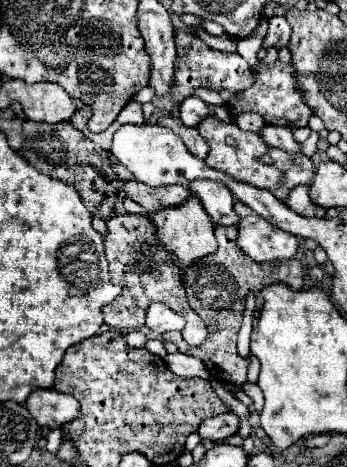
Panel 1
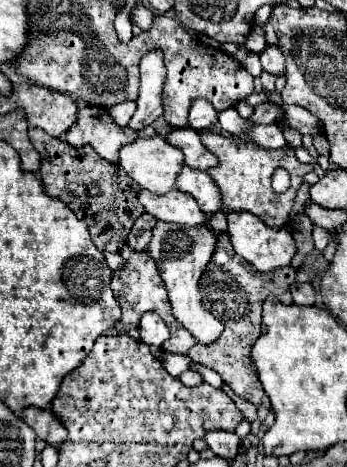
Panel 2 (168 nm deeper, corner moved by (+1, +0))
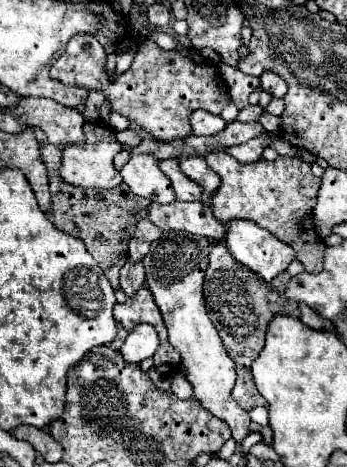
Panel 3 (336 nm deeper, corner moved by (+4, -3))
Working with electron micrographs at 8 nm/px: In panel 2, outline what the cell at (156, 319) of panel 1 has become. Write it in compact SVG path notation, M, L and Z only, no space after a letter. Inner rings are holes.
M147 311L141 317L139 323L139 341L147 343L147 345L157 345L161 347L163 341L167 341L171 337L171 331L167 327L167 323L163 319L159 319L159 315L155 315L153 311Z

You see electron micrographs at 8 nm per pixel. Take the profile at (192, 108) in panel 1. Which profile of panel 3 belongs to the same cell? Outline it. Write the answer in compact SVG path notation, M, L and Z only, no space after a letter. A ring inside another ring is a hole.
M196 110L190 116L190 122L192 122L192 130L196 136L212 136L212 134L218 134L220 130L224 130L224 126L226 126L222 116L214 116L204 110Z

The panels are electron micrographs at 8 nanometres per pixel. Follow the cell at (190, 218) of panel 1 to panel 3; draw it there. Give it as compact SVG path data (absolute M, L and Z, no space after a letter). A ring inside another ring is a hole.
M168 232L164 238L152 242L150 252L146 254L146 286L154 296L154 302L162 314L162 320L168 328L168 342L180 352L182 366L186 370L186 380L192 384L194 398L216 418L224 420L232 430L232 440L242 444L248 436L250 416L242 410L232 398L232 388L236 380L236 368L232 358L226 354L226 348L214 328L202 296L204 270L208 268L210 242L188 232Z

